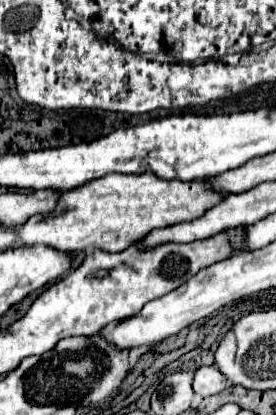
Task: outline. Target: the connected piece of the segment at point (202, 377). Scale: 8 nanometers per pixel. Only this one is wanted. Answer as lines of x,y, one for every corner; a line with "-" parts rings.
216,365
210,367
200,367
194,373
194,393
200,397
210,397
210,395
218,395
226,389
226,377
220,373
220,369

